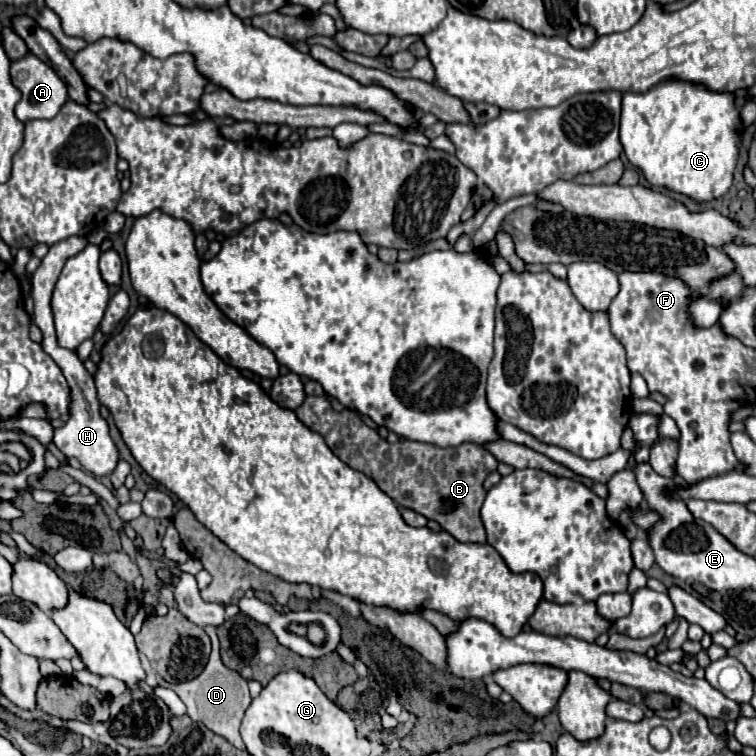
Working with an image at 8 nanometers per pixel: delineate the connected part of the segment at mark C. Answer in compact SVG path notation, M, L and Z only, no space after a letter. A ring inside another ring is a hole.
M666 78L648 92L622 94L620 142L628 160L650 184L670 188L698 202L722 196L732 186L742 126L734 94L712 94L712 90L694 82Z

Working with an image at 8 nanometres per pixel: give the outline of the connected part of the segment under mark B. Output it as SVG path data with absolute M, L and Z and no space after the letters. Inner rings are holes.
M306 396L296 408L296 416L314 432L318 432L328 448L350 468L370 476L378 488L398 506L410 508L428 520L438 522L448 534L460 542L486 542L486 530L480 518L486 490L482 482L496 470L498 460L492 452L478 444L462 444L454 448L436 448L432 444L398 440L388 444L376 430L368 428L352 410L336 412L326 396ZM426 458L426 472L424 472Z

